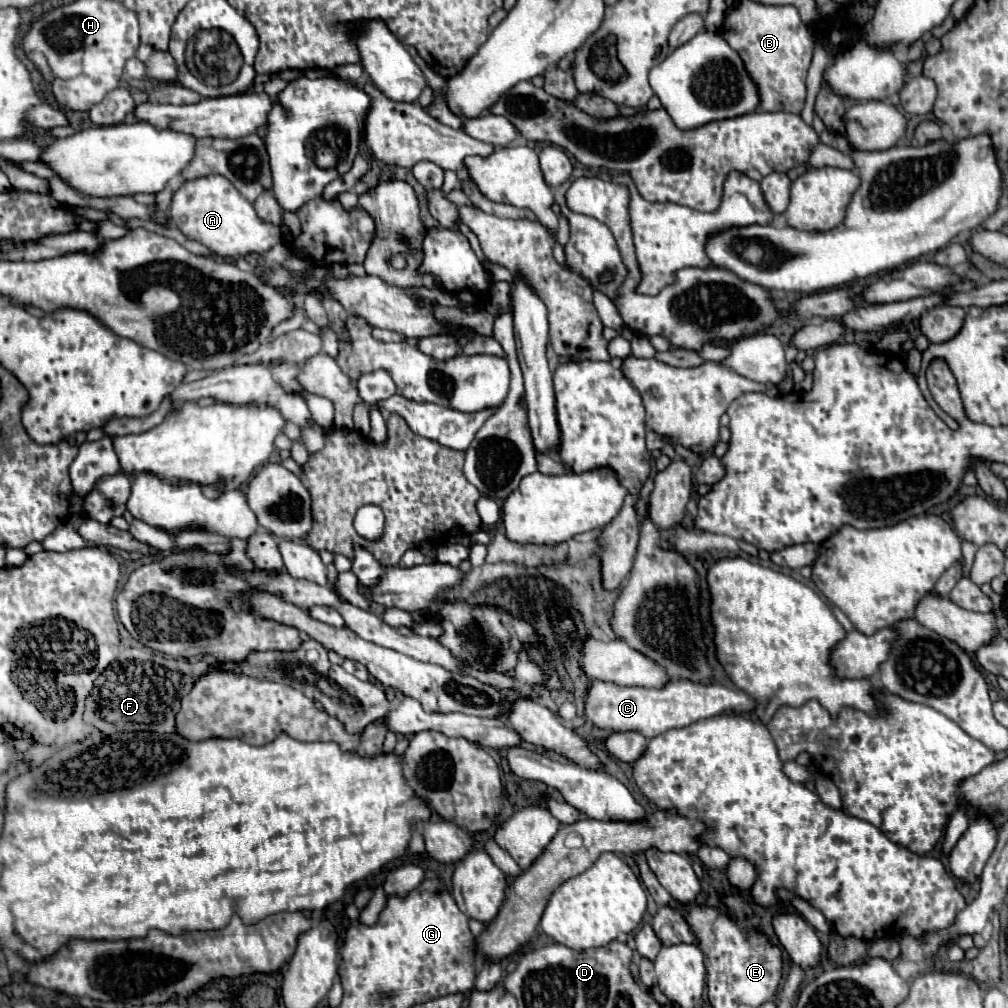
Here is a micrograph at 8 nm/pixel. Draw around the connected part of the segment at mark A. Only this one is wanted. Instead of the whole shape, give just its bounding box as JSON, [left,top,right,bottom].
[170,174,282,258]

